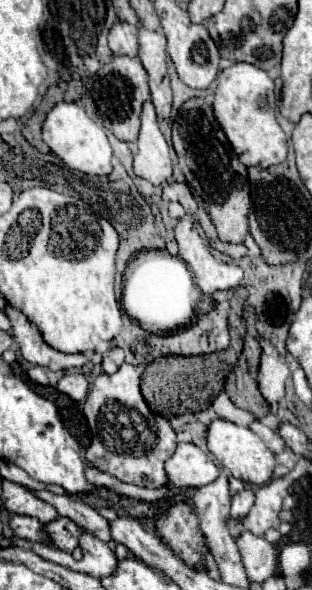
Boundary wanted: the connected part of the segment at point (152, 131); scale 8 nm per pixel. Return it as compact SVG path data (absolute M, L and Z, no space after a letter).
M151 100L143 104L141 134L137 140L137 148L139 150L133 162L135 174L139 178L149 180L155 186L167 182L173 174L173 158L171 158L171 148L159 130L155 106L151 104Z

